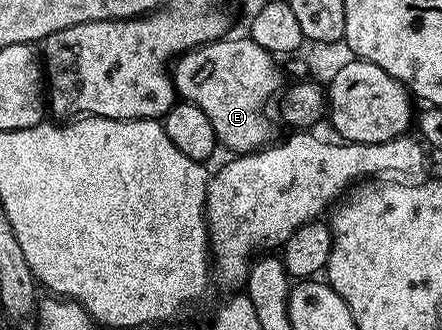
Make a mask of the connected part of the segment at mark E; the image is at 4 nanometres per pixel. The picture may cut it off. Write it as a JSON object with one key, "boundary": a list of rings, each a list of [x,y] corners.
{"boundary":[[[249,36],[231,37],[180,54],[173,63],[175,92],[182,101],[197,104],[209,116],[220,147],[228,146],[236,155],[250,154],[272,141],[271,122],[263,109],[271,97],[272,101],[280,93],[283,74],[275,63],[276,55],[261,48],[261,44]]]}

